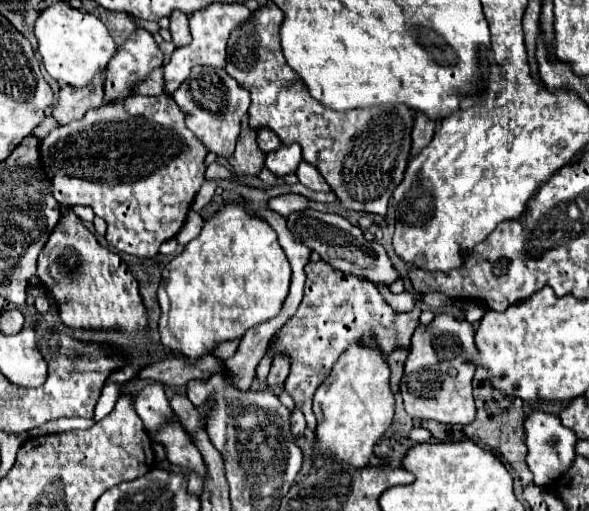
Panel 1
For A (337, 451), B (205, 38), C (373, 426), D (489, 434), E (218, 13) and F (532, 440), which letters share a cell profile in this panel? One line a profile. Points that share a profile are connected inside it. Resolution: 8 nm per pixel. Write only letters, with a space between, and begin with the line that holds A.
A C
B E
D
F

